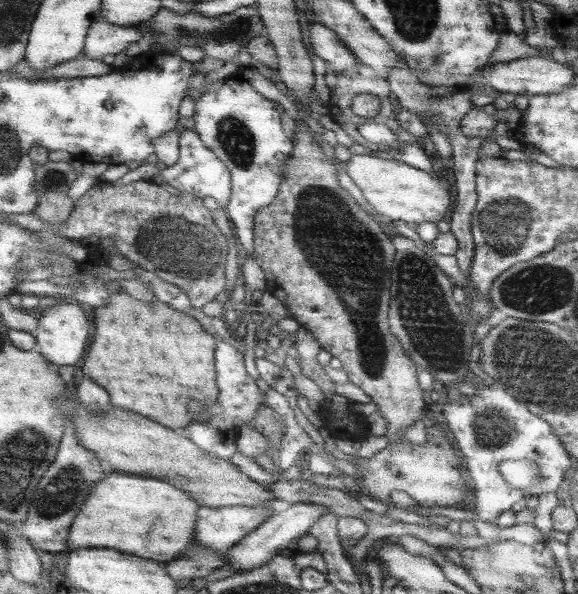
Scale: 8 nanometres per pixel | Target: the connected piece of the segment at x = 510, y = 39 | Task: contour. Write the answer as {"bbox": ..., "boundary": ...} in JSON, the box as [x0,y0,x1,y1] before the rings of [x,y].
{"bbox":[489,32,551,64],"boundary":[[[507,32],[499,38],[499,46],[497,50],[489,56],[489,64],[499,64],[499,62],[511,62],[517,58],[531,58],[531,56],[539,56],[539,58],[551,58],[551,50],[549,48],[531,48],[527,42],[523,42],[517,34]]]}

